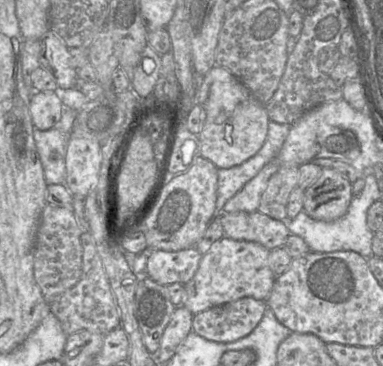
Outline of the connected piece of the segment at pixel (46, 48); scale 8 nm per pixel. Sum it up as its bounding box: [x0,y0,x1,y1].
[40,30,78,88]

